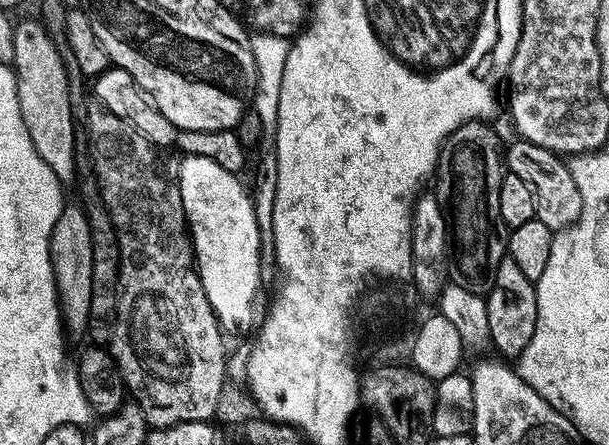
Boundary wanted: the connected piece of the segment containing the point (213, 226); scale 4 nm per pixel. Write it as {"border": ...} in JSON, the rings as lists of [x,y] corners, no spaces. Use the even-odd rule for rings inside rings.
{"border":[[[185,155],[180,159],[182,160],[181,181],[179,180],[181,202],[191,234],[193,256],[197,273],[203,283],[203,291],[214,314],[221,317],[224,313],[229,313],[223,317],[226,332],[245,333],[249,328],[250,330],[254,328],[253,317],[249,312],[253,309],[253,296],[256,295],[263,278],[260,269],[260,233],[254,211],[254,200],[251,198],[250,190],[241,187],[242,178],[236,173],[229,173],[223,167],[219,167],[219,163],[206,157],[192,155]]]}

